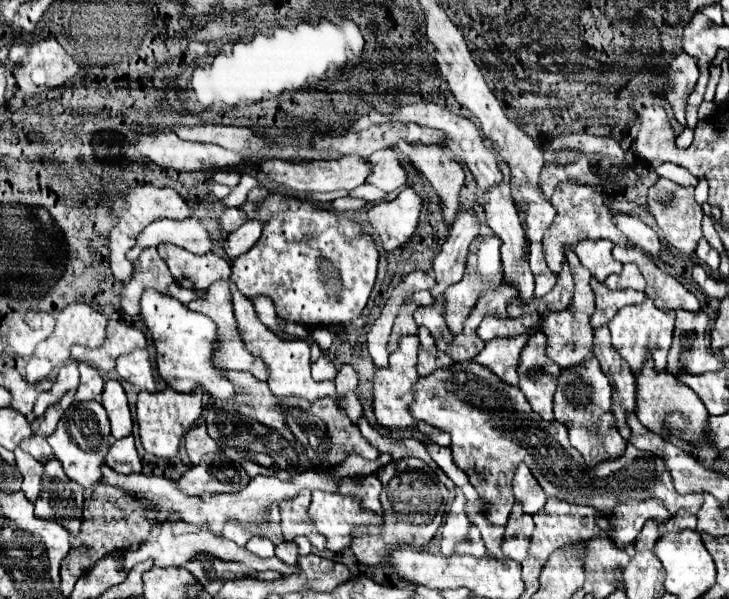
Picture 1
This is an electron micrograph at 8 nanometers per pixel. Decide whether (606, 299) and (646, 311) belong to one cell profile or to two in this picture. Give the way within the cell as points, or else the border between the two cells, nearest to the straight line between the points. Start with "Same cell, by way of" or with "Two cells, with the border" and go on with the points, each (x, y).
Two cells, with the border (608, 325), (608, 323), (613, 319), (613, 316), (615, 316), (615, 314), (617, 314), (617, 312), (621, 310), (621, 308), (641, 303), (646, 297)

